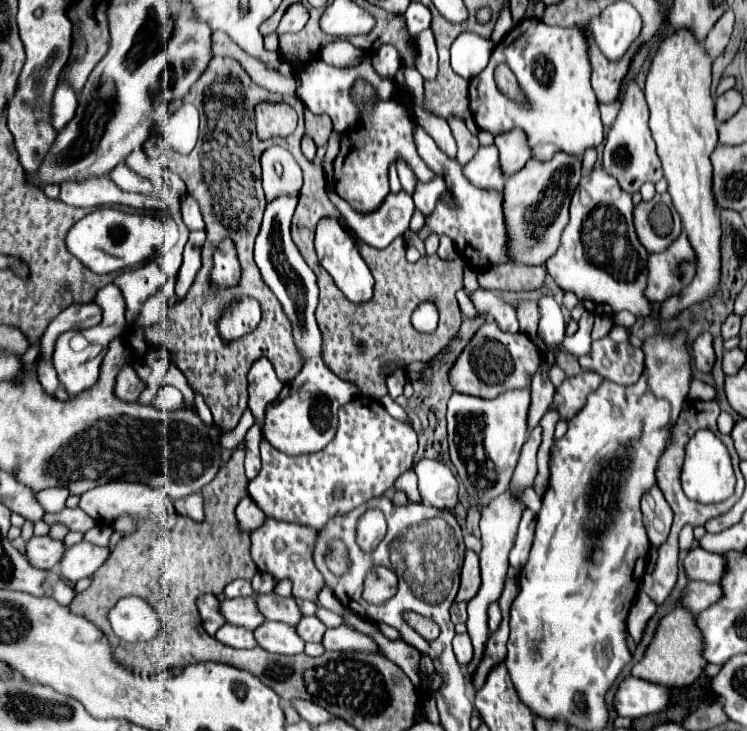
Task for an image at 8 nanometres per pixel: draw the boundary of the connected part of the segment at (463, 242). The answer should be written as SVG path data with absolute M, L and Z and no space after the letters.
M419 125L413 131L413 139L415 139L417 153L421 155L421 159L427 163L427 167L431 167L431 171L435 171L437 175L443 175L443 179L447 183L447 191L457 199L457 209L445 207L445 203L439 201L433 215L429 215L425 219L425 227L419 231L419 237L425 241L431 233L449 235L455 241L455 247L459 251L459 255L463 257L463 261L471 267L509 263L509 257L505 255L507 231L505 231L505 223L503 223L503 215L501 215L501 193L473 187L463 177L461 165L457 161L449 159Z

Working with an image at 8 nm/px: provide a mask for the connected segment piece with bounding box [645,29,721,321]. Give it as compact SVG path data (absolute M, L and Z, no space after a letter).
M677 29L659 43L655 55L651 57L651 67L645 79L645 99L651 113L649 129L657 143L657 155L661 157L665 179L669 181L669 195L673 197L673 205L683 219L683 231L689 235L689 241L697 251L697 275L693 283L685 287L685 291L681 291L679 295L673 295L661 303L661 319L669 321L689 305L711 297L719 289L719 269L721 269L721 255L719 255L721 223L711 191L711 161L709 161L709 155L717 147L717 123L713 117L713 97L711 97L711 59L703 43L693 35L693 31Z

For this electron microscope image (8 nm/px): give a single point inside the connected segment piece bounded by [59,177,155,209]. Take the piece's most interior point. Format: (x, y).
(101, 191)

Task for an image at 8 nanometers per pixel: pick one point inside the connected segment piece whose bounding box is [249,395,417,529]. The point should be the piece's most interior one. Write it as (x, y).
(370, 450)

